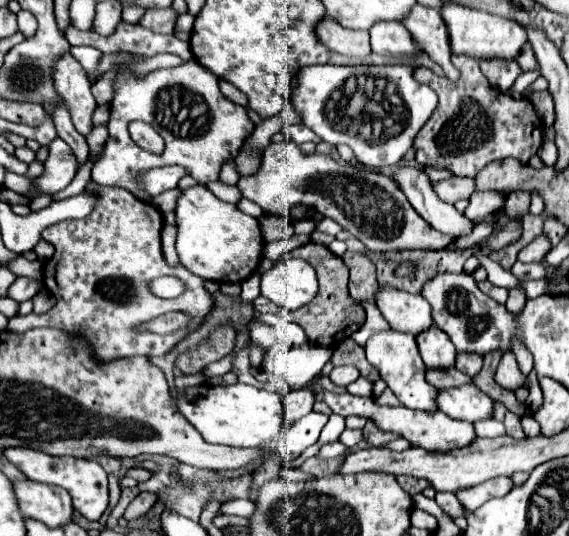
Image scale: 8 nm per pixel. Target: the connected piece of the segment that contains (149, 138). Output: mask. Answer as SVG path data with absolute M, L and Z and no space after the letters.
M131 122L131 124L129 124L129 134L131 134L131 138L137 142L137 146L143 148L143 150L157 152L157 150L163 150L163 148L165 148L163 138L161 138L149 124Z

